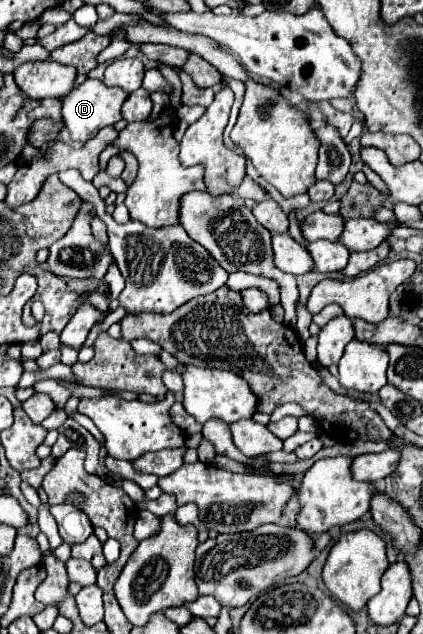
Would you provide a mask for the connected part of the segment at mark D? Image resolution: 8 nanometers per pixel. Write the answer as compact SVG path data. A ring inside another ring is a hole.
M87 79L83 85L75 87L65 99L63 99L63 121L71 133L73 141L89 141L91 137L95 137L95 133L99 133L99 129L107 127L107 125L115 125L121 119L121 105L127 99L127 91L119 89L119 87L107 87L103 81L97 79Z

